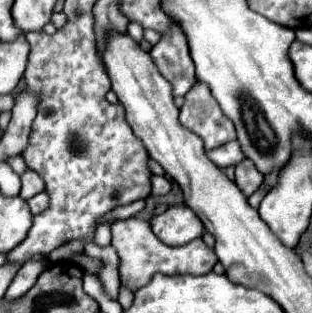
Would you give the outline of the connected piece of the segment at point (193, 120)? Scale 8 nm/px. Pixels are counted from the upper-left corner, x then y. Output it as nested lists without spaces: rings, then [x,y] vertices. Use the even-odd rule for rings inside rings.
[[[197,81],[193,89],[185,95],[179,121],[183,127],[187,127],[203,139],[205,151],[211,151],[235,139],[233,121],[229,121],[229,117],[223,115],[221,107],[209,93],[209,87],[201,81]]]

